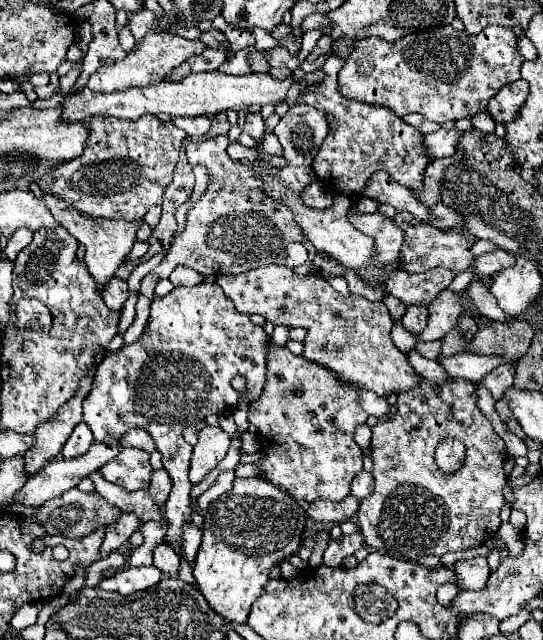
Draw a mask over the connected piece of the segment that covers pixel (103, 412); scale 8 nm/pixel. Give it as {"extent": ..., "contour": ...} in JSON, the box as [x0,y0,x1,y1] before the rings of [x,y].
{"extent":[83,282,265,586],"contour":[[[207,282],[197,286],[177,286],[167,296],[153,298],[149,322],[137,342],[123,344],[119,350],[103,356],[91,392],[83,402],[83,420],[91,428],[95,442],[105,442],[107,436],[119,440],[121,434],[133,428],[143,428],[151,434],[173,482],[163,512],[167,524],[165,542],[181,558],[179,578],[191,582],[191,586],[195,586],[195,578],[191,578],[191,564],[183,558],[181,542],[183,526],[191,522],[191,482],[187,472],[193,448],[187,442],[175,440],[183,440],[181,430],[189,424],[237,406],[239,394],[231,386],[235,376],[246,380],[247,394],[252,401],[259,398],[265,384],[265,372],[265,330],[255,326],[247,314],[235,312],[231,298],[225,296],[221,286]]]}

